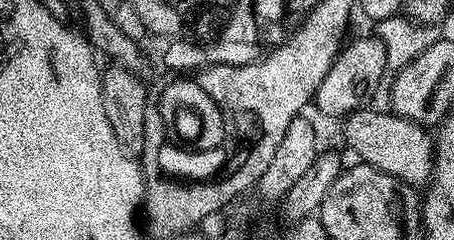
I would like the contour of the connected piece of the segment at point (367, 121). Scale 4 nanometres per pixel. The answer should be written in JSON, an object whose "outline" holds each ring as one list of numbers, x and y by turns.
{"outline":[[365,106,345,115,341,121,342,136,346,144,355,152,357,159,363,164,371,164,376,170,384,170,384,174,392,174,392,178,401,180,411,186,425,185,434,171,435,141,423,125,416,121,406,120,390,110,377,112,373,106]]}

